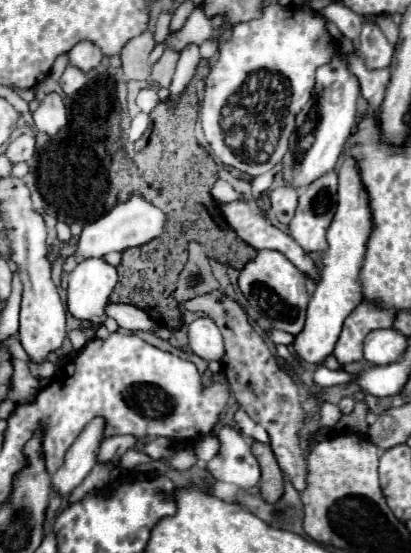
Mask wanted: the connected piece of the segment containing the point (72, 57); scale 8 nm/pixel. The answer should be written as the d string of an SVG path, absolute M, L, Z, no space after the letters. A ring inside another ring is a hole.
M78 42L70 52L68 52L68 60L72 66L76 66L82 72L90 72L92 68L96 68L102 60L100 48L92 46L92 42Z

